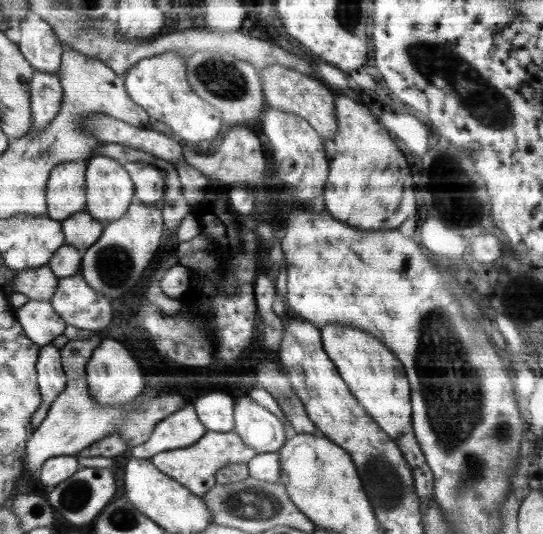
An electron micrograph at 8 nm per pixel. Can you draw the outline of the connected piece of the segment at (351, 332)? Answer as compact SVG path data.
M339 323L325 325L321 330L324 352L338 368L338 374L348 385L352 395L362 404L366 414L383 429L400 448L413 473L419 508L423 515L432 500L434 491L433 473L426 463L419 441L415 438L411 409L410 385L405 367L386 345L359 327Z

